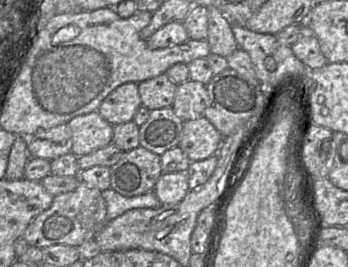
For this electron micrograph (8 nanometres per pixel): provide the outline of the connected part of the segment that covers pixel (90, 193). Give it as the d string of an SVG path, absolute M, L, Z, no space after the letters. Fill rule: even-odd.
M80 182L75 190L55 196L51 206L31 221L22 237L29 246L40 249L52 245L78 247L95 239L107 223L106 214L107 206L102 191Z

